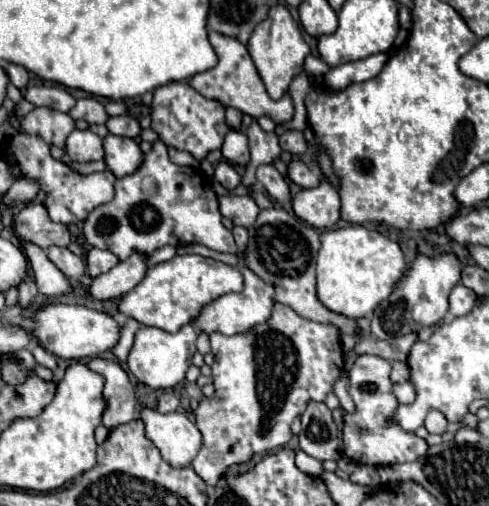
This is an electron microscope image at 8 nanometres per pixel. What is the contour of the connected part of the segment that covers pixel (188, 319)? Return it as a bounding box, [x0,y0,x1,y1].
[120,256,244,332]

